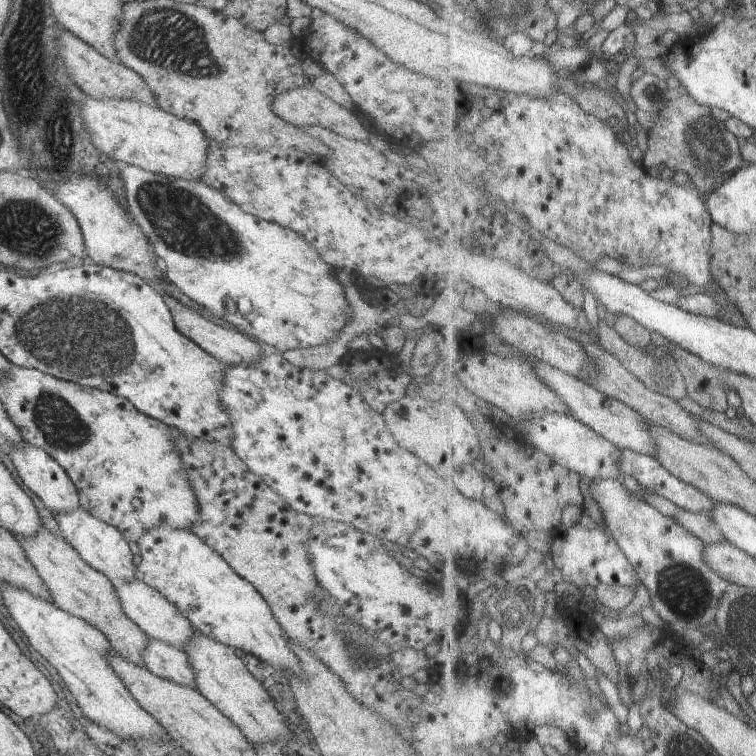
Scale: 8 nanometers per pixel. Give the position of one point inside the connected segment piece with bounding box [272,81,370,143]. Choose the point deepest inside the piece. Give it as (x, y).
(306, 106)

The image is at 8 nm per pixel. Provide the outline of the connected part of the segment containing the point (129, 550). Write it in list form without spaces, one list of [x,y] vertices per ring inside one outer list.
[[[81,506],[76,510],[66,512],[66,514],[57,514],[55,519],[63,538],[74,547],[74,550],[86,561],[86,564],[105,574],[106,578],[109,578],[114,585],[136,579],[137,567],[132,562],[136,549],[114,526],[106,524],[103,520],[98,520]]]

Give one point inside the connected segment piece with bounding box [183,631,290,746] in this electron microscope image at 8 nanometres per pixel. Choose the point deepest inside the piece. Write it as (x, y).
(222, 677)

